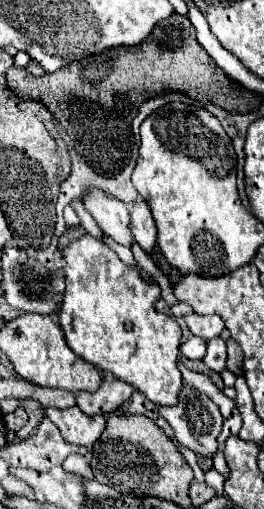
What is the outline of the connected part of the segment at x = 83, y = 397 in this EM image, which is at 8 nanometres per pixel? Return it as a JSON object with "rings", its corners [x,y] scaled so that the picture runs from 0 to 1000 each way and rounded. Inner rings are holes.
{"rings":[[[390,731],[390,754],[367,770],[292,770],[292,798],[330,817],[413,813],[481,790],[504,774],[504,762],[481,750],[443,747],[420,731]]]}

